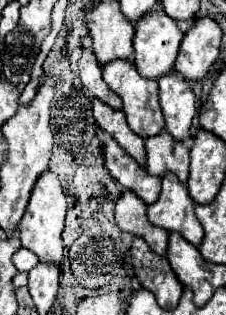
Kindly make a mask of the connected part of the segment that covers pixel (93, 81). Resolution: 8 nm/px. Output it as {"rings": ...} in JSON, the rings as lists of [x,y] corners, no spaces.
{"rings":[[[83,47],[81,57],[77,59],[77,75],[85,89],[89,89],[97,99],[109,103],[113,109],[121,109],[121,97],[109,89],[101,77],[101,65],[95,53],[89,47]]]}

